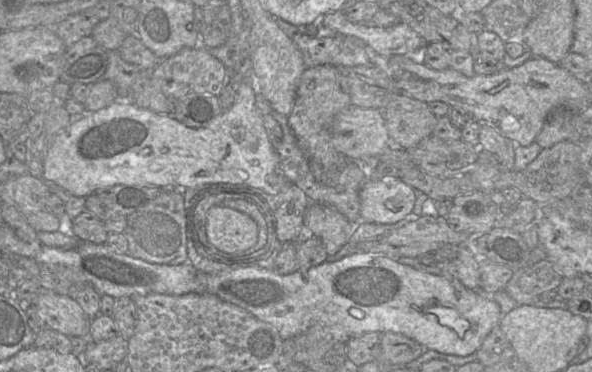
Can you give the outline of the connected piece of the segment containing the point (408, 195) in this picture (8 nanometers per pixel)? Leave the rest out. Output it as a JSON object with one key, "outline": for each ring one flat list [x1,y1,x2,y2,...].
{"outline":[[400,178,368,179,360,188,362,222,390,224,408,215,415,204,414,189]]}

